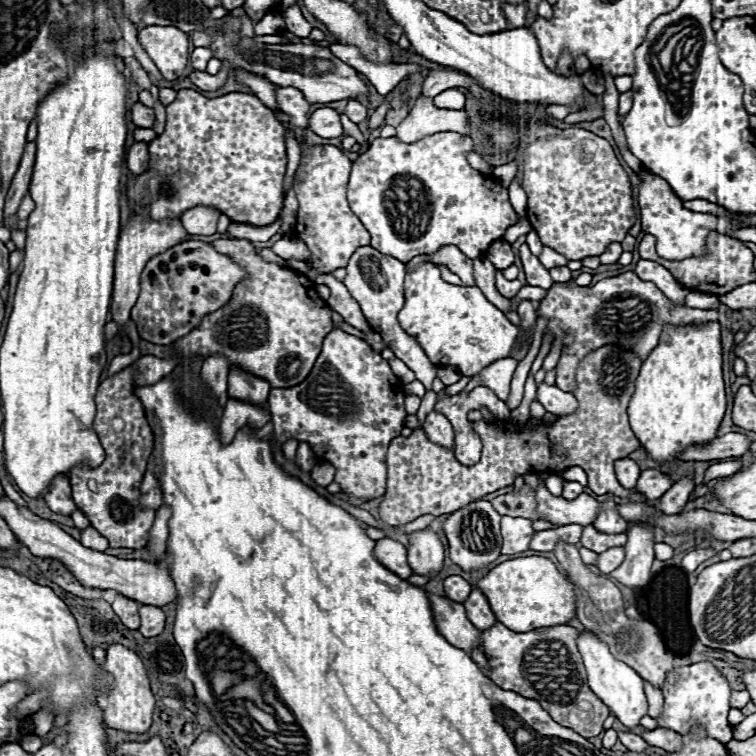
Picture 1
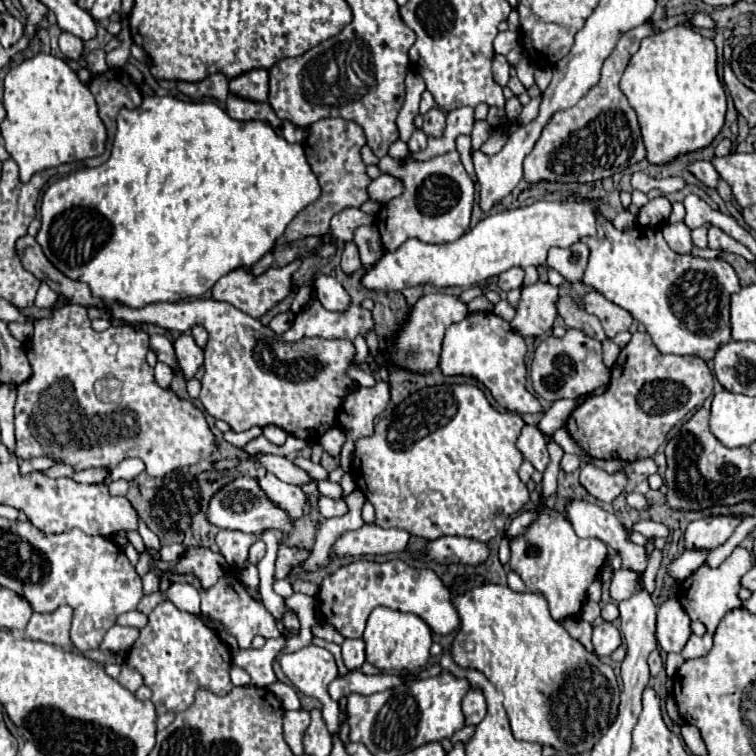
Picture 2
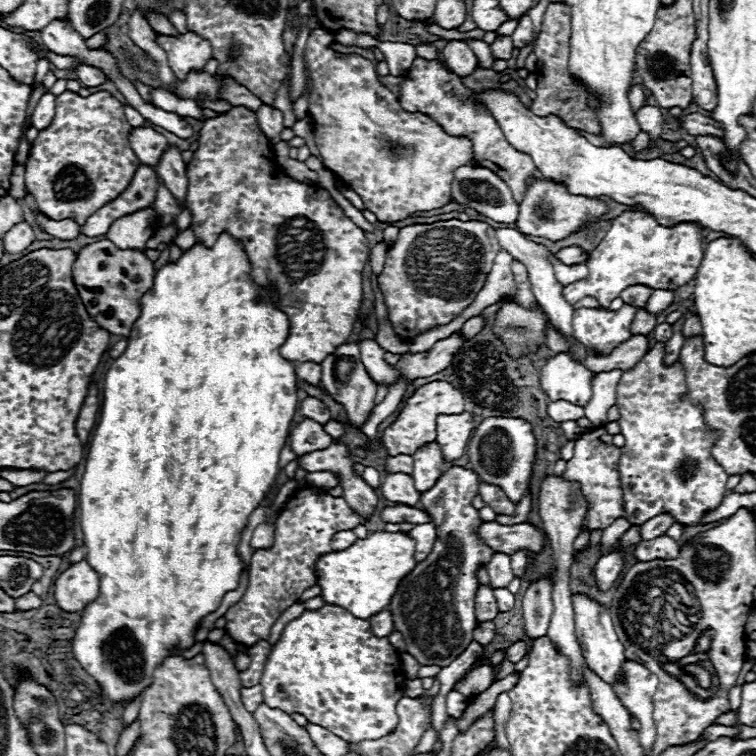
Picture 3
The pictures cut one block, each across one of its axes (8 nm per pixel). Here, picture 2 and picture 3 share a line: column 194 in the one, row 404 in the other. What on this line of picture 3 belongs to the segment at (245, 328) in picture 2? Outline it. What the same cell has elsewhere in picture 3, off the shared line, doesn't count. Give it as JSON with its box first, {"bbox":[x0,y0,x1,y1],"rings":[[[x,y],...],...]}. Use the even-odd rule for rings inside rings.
{"bbox":[300,396,330,424],"rings":[[[306,396],[302,402],[300,402],[300,414],[310,418],[310,420],[316,420],[320,424],[326,424],[330,420],[330,412],[328,408],[324,406],[324,402],[320,402],[318,398],[314,396]]]}

